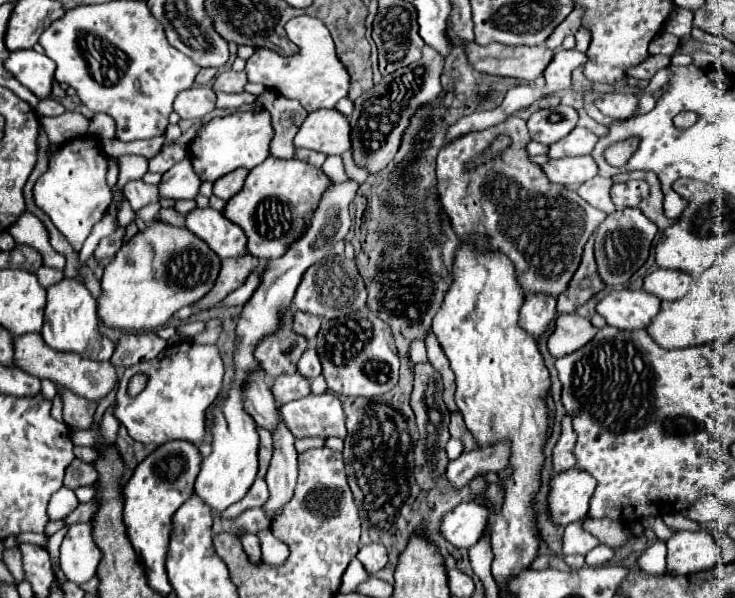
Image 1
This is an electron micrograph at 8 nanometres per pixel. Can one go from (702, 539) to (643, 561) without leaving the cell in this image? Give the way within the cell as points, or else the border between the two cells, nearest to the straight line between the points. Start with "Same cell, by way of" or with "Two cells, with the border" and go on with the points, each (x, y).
Two cells, with the border (666, 541), (666, 546), (668, 548), (668, 556), (666, 556), (666, 573)

